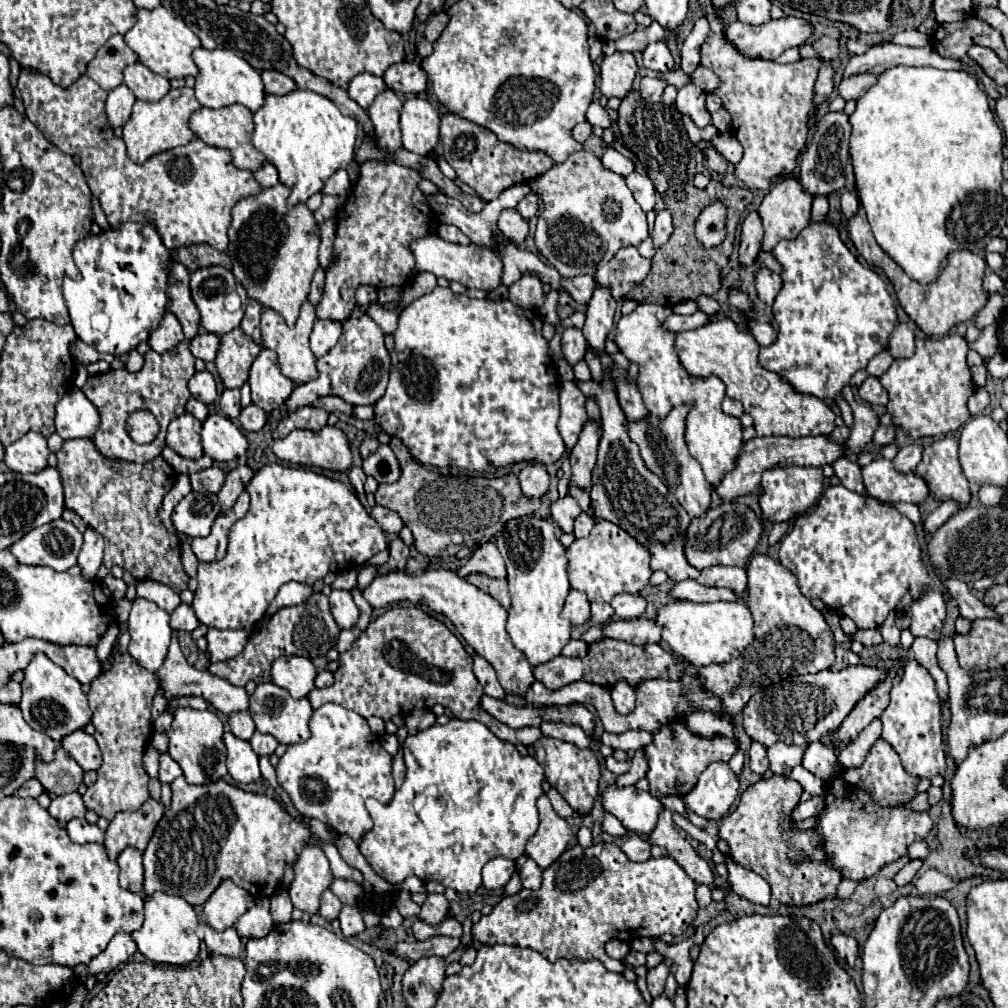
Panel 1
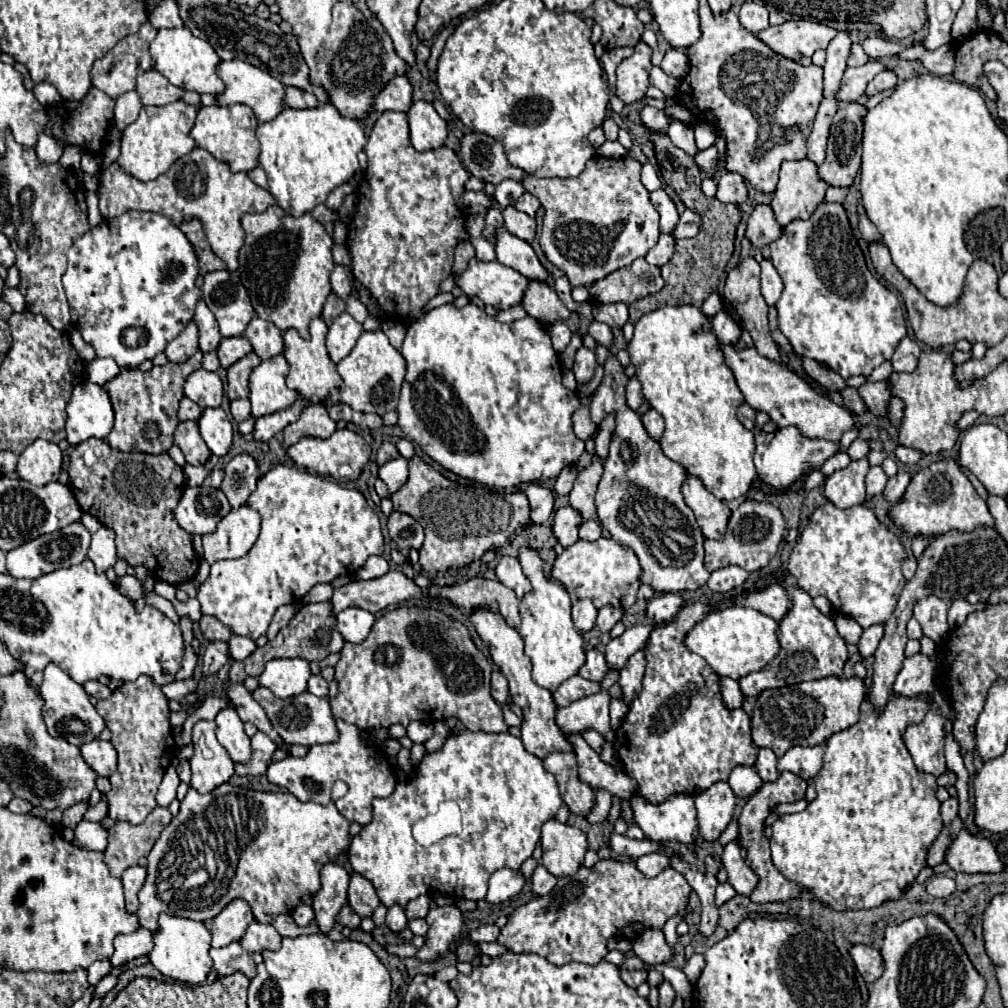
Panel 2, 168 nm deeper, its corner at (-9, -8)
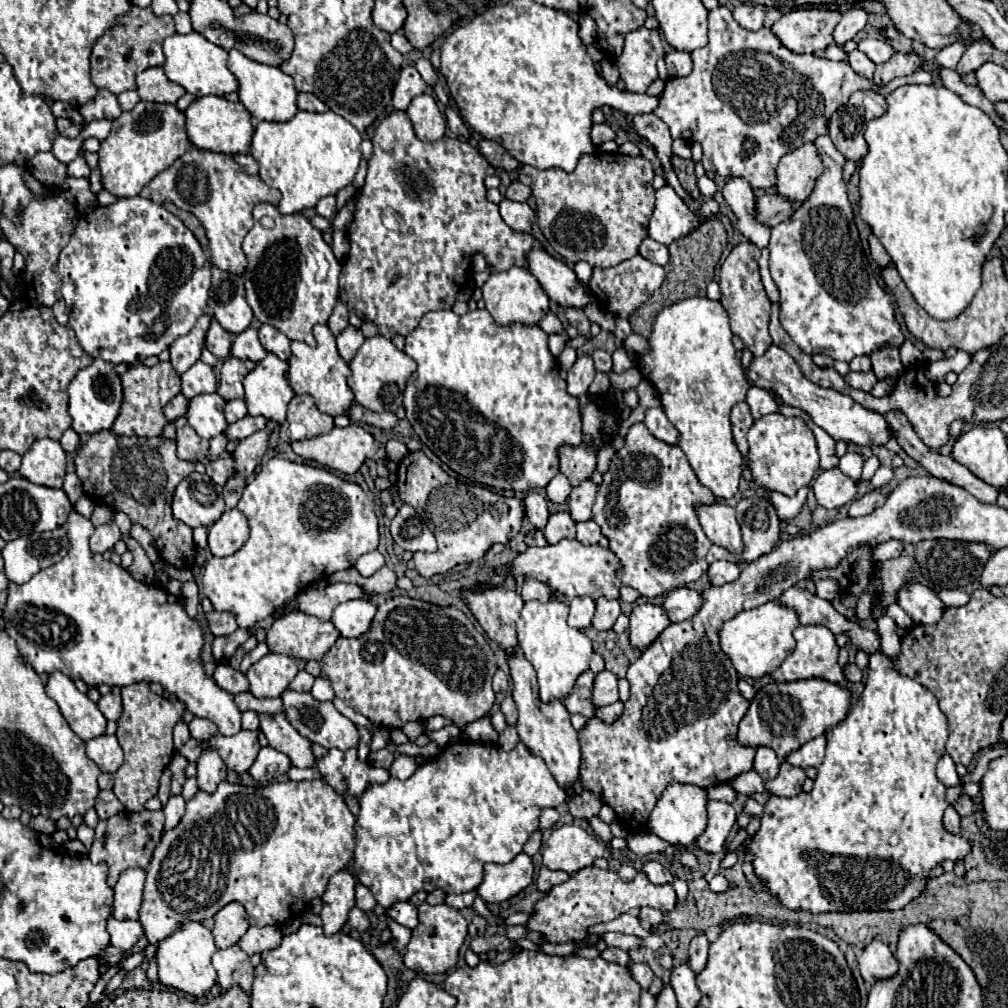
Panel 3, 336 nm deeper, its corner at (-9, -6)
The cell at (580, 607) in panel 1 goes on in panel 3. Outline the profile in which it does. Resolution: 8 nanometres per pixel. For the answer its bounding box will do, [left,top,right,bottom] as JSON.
[568,598,596,630]

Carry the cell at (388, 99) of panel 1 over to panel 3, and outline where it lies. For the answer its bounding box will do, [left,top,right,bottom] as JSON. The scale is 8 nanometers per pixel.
[340,110,542,336]

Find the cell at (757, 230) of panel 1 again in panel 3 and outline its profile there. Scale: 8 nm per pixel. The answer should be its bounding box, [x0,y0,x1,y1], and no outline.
[756,194,792,228]

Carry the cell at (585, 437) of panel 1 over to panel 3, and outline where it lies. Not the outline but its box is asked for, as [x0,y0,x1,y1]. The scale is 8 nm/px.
[568,480,598,522]

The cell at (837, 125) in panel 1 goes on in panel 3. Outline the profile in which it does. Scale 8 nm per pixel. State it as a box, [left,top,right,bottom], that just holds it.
[828,90,884,160]

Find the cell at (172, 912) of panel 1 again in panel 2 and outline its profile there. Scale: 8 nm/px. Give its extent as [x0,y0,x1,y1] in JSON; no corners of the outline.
[150,914,212,986]

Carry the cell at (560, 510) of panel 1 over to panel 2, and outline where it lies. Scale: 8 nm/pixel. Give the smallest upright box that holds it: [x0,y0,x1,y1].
[552,506,582,546]

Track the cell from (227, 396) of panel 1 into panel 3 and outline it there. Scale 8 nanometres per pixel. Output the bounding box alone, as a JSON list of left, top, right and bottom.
[224,400,248,424]

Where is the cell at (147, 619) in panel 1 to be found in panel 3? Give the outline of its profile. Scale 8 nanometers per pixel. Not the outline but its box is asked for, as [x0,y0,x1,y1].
[2,512,242,736]

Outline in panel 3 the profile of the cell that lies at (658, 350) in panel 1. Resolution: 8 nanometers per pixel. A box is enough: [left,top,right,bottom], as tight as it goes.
[638,298,750,500]

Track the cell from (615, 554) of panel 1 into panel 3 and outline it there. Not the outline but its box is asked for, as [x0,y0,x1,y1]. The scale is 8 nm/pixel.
[486,540,622,600]

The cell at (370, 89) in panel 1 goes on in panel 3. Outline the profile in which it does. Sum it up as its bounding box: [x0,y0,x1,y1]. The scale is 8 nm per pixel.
[392,66,426,110]

